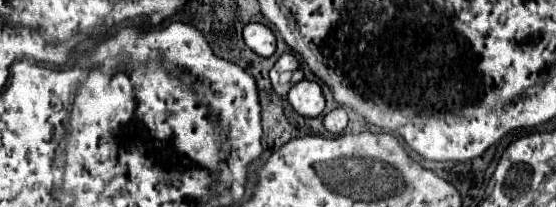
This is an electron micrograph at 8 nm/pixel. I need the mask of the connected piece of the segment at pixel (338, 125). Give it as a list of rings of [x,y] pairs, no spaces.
[[[339,107],[339,109],[333,109],[331,113],[325,115],[323,125],[325,125],[325,129],[327,129],[329,133],[333,133],[333,135],[343,133],[345,127],[347,127],[347,111],[341,109],[341,107]]]

